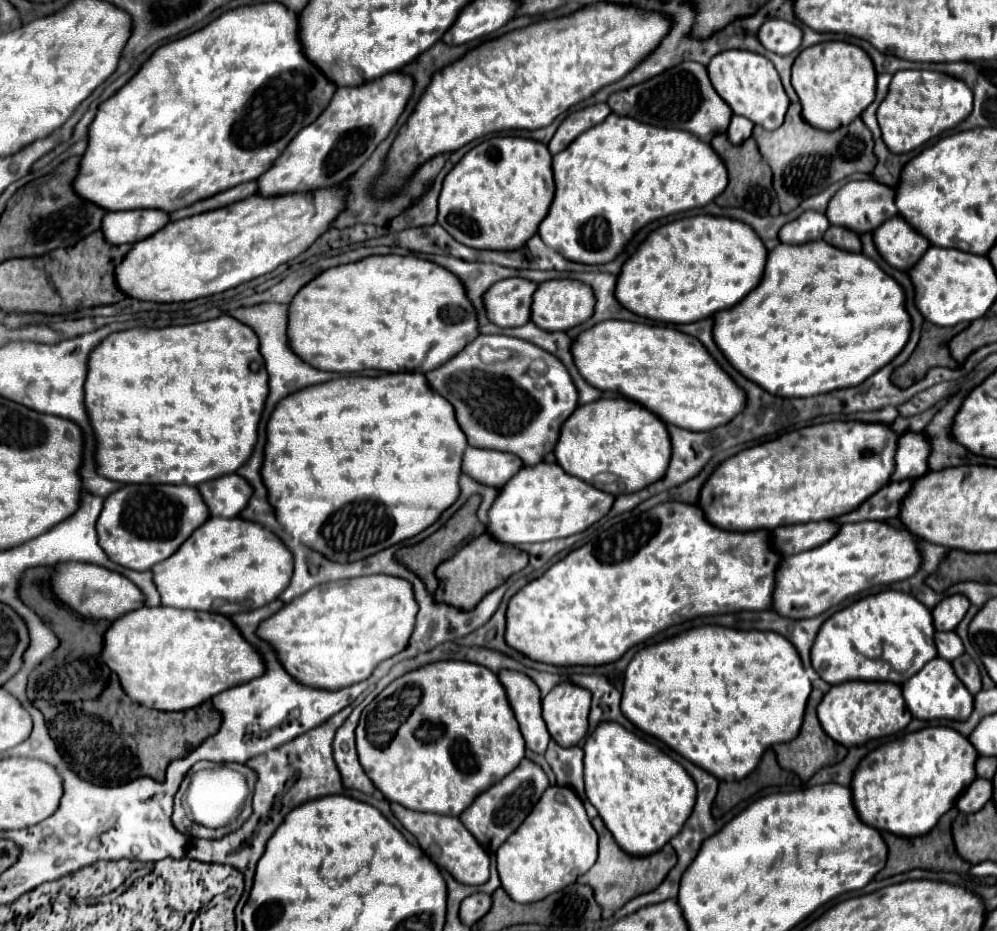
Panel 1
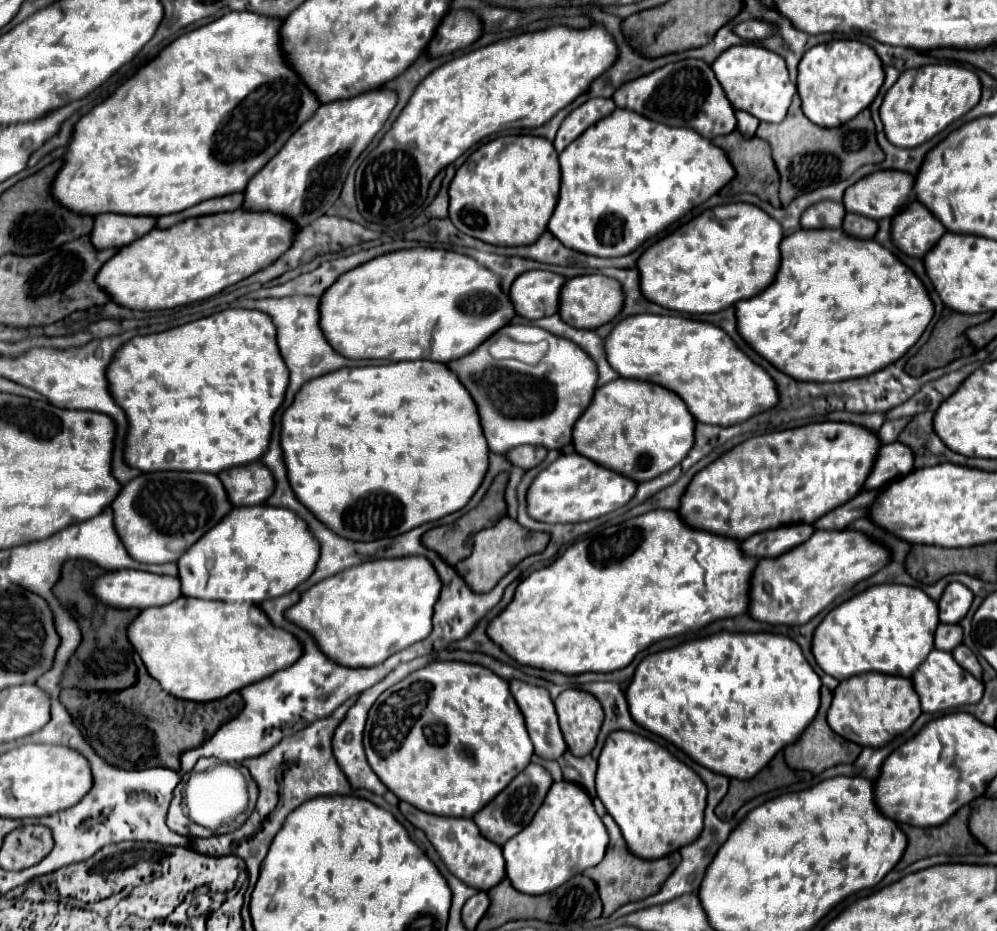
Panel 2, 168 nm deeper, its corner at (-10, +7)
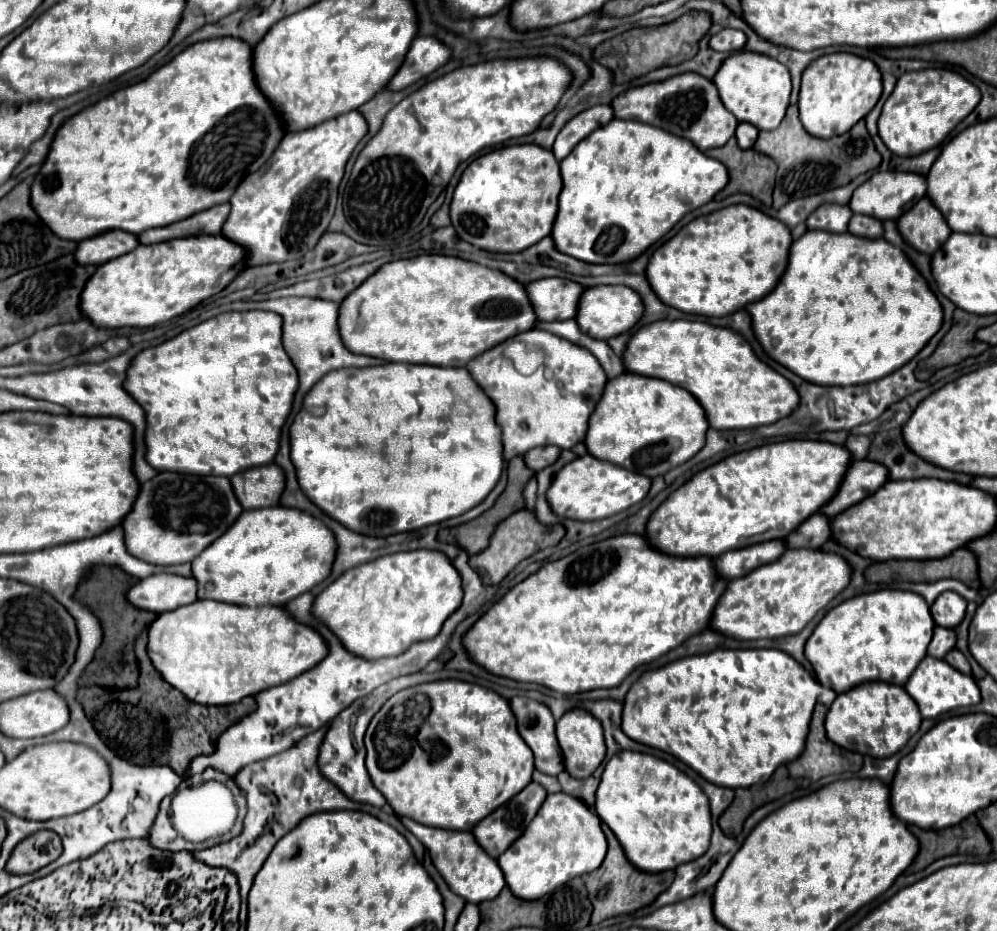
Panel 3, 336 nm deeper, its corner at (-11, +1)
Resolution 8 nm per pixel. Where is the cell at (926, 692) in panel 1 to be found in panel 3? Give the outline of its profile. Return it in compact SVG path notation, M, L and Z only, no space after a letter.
M925 656L923 662L919 662L917 670L907 680L905 690L917 702L923 718L935 718L935 716L945 714L949 710L963 708L963 706L975 706L975 704L981 702L981 694L979 694L979 688L975 684L973 676L961 674L959 670L949 666L945 660L931 658L931 656Z

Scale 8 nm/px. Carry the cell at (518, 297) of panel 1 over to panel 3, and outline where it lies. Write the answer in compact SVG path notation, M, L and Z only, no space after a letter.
M543 278L525 286L539 320L575 318L583 286L567 278Z

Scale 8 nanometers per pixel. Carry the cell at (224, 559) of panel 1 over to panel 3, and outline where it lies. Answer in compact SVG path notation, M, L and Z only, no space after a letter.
M273 506L245 510L221 538L193 560L199 598L239 606L281 606L323 582L335 560L335 536L309 512Z

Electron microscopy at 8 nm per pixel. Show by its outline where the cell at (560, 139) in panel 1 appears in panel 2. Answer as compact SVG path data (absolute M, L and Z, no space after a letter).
M590 98L588 102L584 102L582 106L578 106L560 126L556 140L554 140L554 148L558 152L562 152L572 140L576 140L586 128L590 128L594 122L598 122L600 118L608 116L612 110L616 108L612 98Z

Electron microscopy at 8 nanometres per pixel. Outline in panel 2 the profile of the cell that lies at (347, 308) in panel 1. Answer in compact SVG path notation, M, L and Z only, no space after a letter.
M408 248L378 256L346 276L340 276L320 298L320 328L332 348L350 360L434 360L450 362L470 354L514 316L510 298L500 290L500 280L464 254L436 248Z

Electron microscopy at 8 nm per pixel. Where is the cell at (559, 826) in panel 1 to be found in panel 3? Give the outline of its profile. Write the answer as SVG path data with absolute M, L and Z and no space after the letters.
M549 794L521 838L517 838L499 858L509 890L521 900L537 900L565 882L597 870L607 852L601 820L583 802L569 794Z

